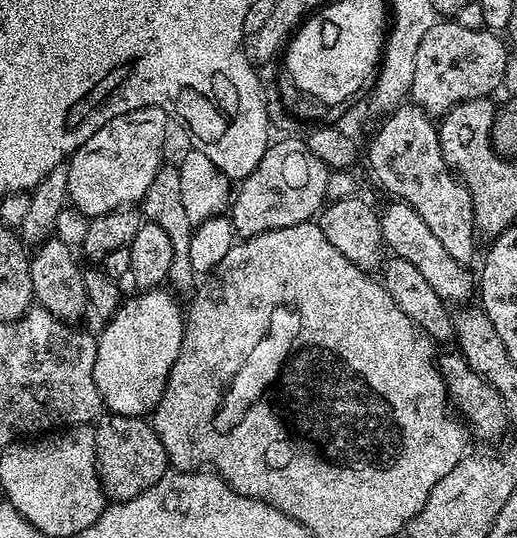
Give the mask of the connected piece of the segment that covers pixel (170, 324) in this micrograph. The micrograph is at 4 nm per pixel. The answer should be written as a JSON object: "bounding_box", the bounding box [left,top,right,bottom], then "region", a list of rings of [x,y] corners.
{"bounding_box":[93,289,185,417],"region":[[[143,289],[135,294],[139,295],[122,300],[115,315],[102,324],[103,332],[98,332],[95,341],[93,381],[97,381],[99,396],[103,398],[104,408],[110,414],[147,417],[161,401],[161,393],[165,393],[165,385],[171,375],[171,366],[173,361],[177,361],[177,353],[181,349],[185,311],[182,306],[179,308],[179,303],[175,300],[178,298],[170,290]]]}

